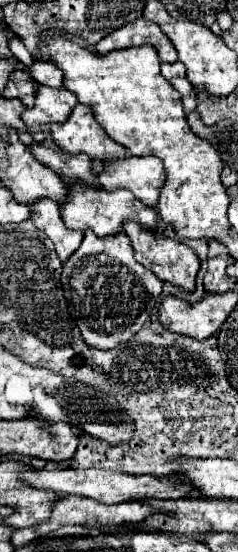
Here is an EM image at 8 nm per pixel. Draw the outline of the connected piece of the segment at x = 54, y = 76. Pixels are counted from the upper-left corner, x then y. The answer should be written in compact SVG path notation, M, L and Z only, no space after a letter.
M42 60L34 62L30 74L42 86L50 86L50 88L62 88L64 86L64 74L50 62L42 62Z

